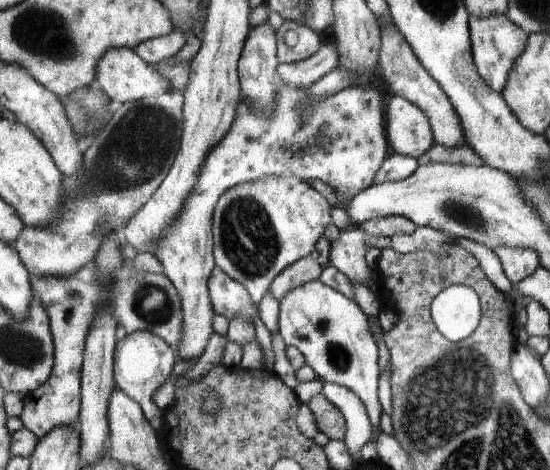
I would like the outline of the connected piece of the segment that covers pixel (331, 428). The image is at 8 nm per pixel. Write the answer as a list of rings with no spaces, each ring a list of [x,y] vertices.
[[[322,392],[312,396],[307,405],[320,431],[332,440],[343,441],[345,439],[345,418]]]

